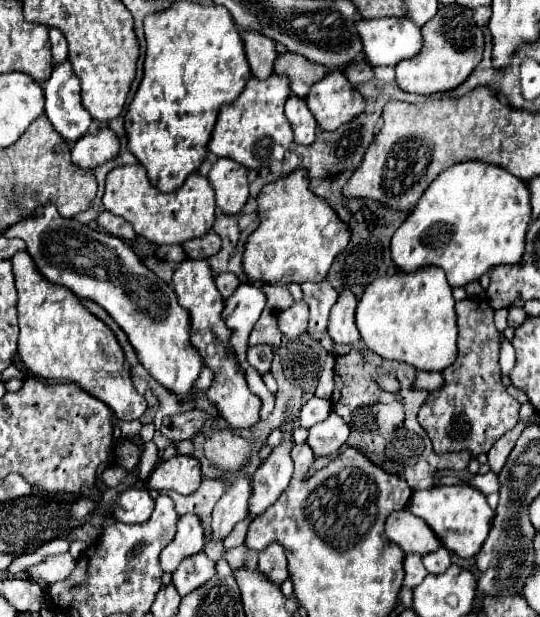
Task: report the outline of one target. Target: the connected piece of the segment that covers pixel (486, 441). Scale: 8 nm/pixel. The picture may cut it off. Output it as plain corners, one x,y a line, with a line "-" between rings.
463,299
455,305
459,325
457,361
443,371
445,385
433,391
419,411
419,423
433,441
437,455
469,451
471,457
487,453
493,443
519,421
519,401
501,383
499,341
493,325
493,307
487,299

